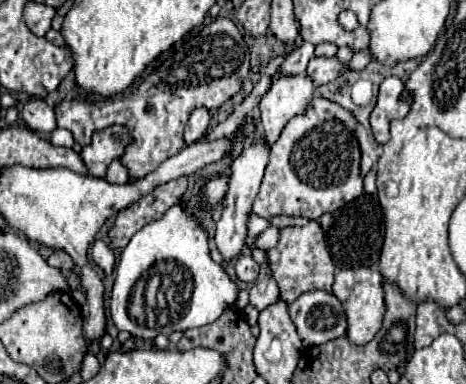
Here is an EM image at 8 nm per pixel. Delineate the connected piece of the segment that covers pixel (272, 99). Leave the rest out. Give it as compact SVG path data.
M307 74L275 78L269 92L259 102L261 122L271 144L279 138L279 132L285 128L289 118L305 112L311 98L313 82Z

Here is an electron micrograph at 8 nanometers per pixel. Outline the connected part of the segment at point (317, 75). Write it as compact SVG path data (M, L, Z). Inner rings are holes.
M331 56L331 58L313 58L307 66L307 74L319 82L319 84L327 84L327 82L333 82L339 78L339 74L343 72L343 62L337 58L337 56Z

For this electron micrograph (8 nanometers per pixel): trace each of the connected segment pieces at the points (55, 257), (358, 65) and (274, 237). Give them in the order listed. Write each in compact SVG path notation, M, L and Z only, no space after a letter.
M53 252L49 256L49 266L55 266L55 268L61 268L61 270L67 270L69 266L73 266L73 260L65 254L65 252Z
M359 50L359 52L353 54L353 58L349 62L349 68L354 71L363 70L371 60L372 56L369 50Z
M269 226L265 232L261 232L255 240L255 246L259 246L261 250L271 250L275 248L275 244L279 242L279 230L275 226Z

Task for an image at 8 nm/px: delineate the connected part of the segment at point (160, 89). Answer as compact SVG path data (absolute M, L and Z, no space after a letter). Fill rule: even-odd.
M213 18L209 24L193 30L185 40L177 42L173 46L171 54L149 76L145 76L141 80L141 84L135 88L135 92L131 92L127 96L115 96L115 98L103 98L103 100L75 98L75 100L59 102L55 106L57 126L67 128L79 146L91 144L93 134L101 132L105 126L113 126L113 124L125 126L129 130L131 142L127 144L125 152L119 156L119 162L129 170L131 180L139 180L139 178L145 178L147 174L151 174L161 162L179 154L185 148L183 128L193 110L197 110L199 106L203 106L207 110L217 110L223 102L231 100L241 90L241 84L247 78L247 74L249 74L249 48L245 44L241 32L229 18Z

